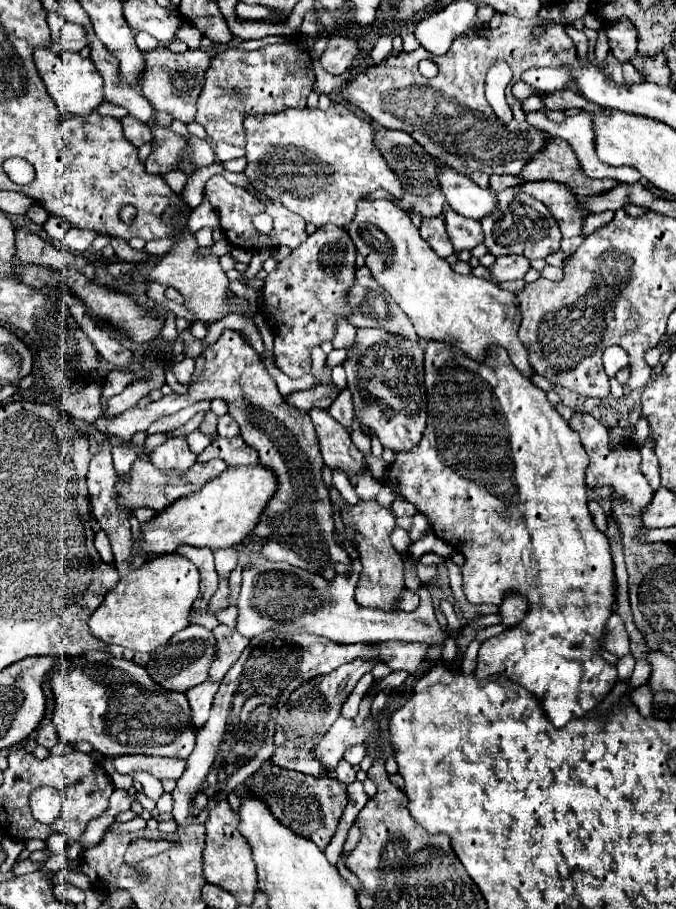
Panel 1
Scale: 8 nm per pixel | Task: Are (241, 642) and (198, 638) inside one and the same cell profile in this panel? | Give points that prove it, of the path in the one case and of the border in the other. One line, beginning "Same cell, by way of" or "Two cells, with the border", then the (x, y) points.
Two cells, with the border (208, 679), (212, 660), (216, 657), (218, 651), (212, 631)

